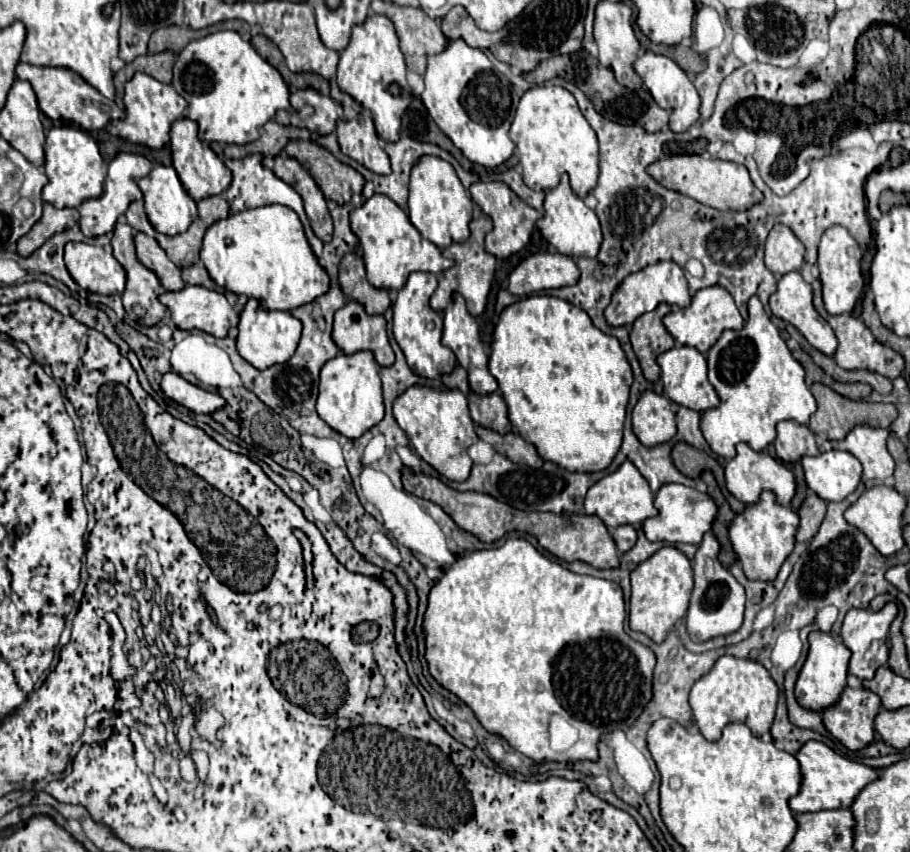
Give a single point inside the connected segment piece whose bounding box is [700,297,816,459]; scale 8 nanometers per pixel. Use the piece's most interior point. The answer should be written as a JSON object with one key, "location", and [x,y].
{"location":[759,383]}

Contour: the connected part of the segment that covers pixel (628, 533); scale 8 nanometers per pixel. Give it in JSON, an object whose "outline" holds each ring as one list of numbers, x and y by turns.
{"outline":[[620,525,620,527,616,527,616,529,612,531,612,537,614,537,614,541,616,541,618,551,620,551,620,553,626,553,626,551,630,551,630,549,634,547,634,543,636,543,636,529,630,527,630,525]]}

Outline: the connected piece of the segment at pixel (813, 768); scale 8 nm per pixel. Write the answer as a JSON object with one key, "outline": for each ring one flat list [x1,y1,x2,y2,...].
{"outline":[[808,741,796,755,802,769,802,787,796,797,790,797,788,805,796,813,822,811,822,809,842,809,854,803,854,797,870,783,878,779,878,769,872,769,864,763,856,763,842,755,836,755,830,747,820,741]]}

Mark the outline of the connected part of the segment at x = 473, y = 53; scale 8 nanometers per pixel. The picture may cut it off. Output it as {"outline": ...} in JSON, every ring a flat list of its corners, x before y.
{"outline":[[462,39,452,41,442,53,428,57,424,83,426,89,420,97,428,113,466,159,482,167,498,167,514,153,508,129,520,97,506,75,494,69,484,51,466,45]]}

